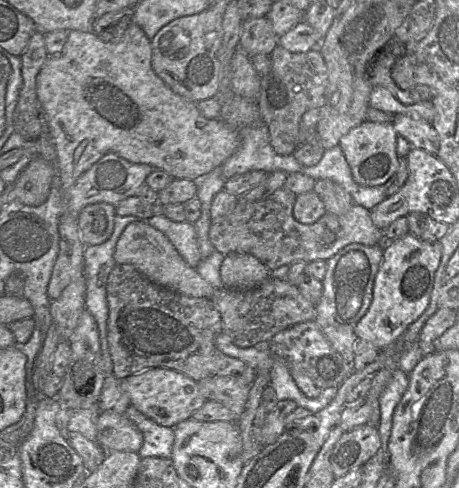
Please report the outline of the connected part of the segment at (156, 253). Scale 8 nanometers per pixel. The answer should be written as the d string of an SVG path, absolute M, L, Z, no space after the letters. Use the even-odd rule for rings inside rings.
M142 220L125 227L116 243L113 257L116 265L131 265L153 283L185 296L211 299L217 290L185 262L161 231Z

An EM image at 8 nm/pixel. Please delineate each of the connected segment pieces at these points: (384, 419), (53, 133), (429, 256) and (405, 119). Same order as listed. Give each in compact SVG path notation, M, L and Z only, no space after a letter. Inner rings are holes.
M395 369L390 382L380 395L378 432L381 438L381 450L385 453L388 452L394 412L409 386L409 379L409 374L403 372L401 369Z
M130 23L123 35L116 41L104 41L92 31L72 30L68 40L59 55L49 56L36 78L36 92L44 112L44 118L54 146L56 148L56 168L64 186L72 186L74 182L94 163L106 154L115 154L131 163L147 164L155 169L161 169L173 179L198 180L214 168L222 165L237 149L239 143L238 129L226 124L221 119L208 119L201 115L195 102L173 92L153 71L151 66L151 44L144 31L136 24ZM82 141L87 141L80 157L74 158L74 151Z
M411 233L395 240L386 240L374 279L372 302L355 327L358 339L384 349L400 338L427 309L441 256L440 240L424 240Z
M395 114L392 124L398 135L406 138L412 147L437 156L440 146L439 135L430 122L421 117Z

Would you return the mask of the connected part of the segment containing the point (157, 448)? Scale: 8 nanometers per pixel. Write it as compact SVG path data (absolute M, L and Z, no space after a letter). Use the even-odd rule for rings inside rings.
M132 405L127 407L125 415L143 434L143 445L138 452L141 459L148 457L171 459L175 441L173 428L157 424Z

